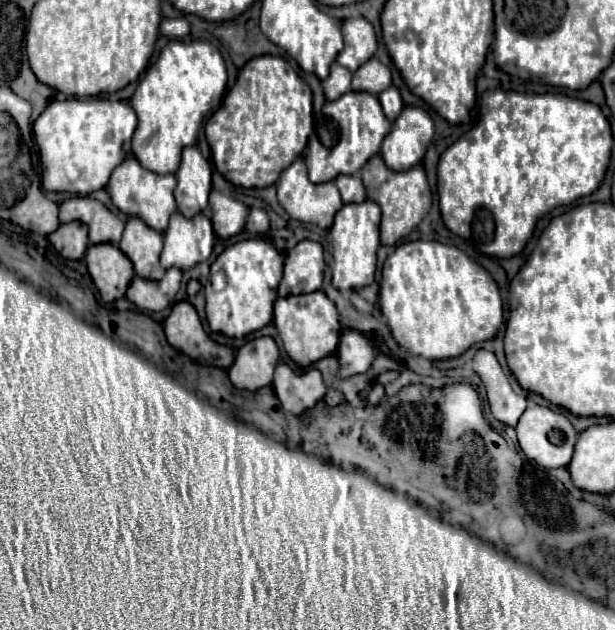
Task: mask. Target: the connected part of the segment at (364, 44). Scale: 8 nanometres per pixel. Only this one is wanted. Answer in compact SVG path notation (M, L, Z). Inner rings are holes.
M364 17L346 19L342 21L342 35L344 49L338 55L338 63L354 73L362 63L366 63L376 53L374 27Z

